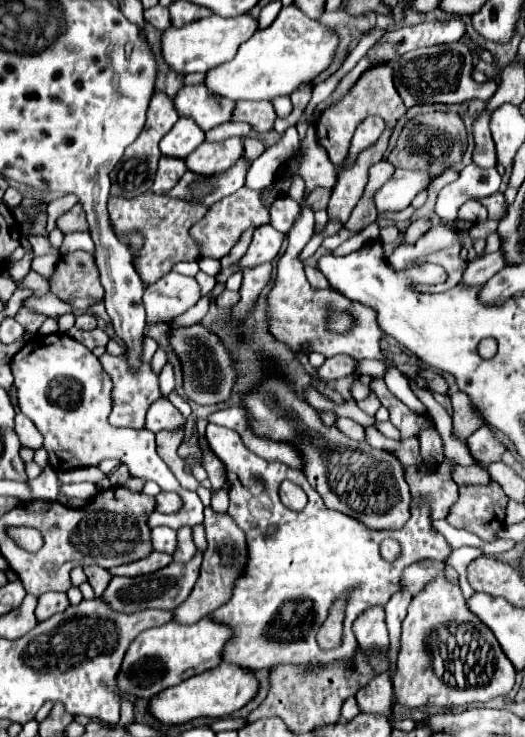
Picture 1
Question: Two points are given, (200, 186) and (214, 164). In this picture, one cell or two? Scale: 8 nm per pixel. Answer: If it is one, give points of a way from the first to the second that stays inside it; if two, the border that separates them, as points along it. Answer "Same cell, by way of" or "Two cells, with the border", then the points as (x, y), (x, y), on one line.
Two cells, with the border (188, 170), (205, 177), (221, 176), (223, 173), (229, 172), (229, 169), (232, 169), (233, 165), (236, 165), (237, 161), (240, 161), (243, 156)

